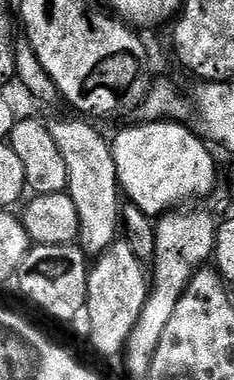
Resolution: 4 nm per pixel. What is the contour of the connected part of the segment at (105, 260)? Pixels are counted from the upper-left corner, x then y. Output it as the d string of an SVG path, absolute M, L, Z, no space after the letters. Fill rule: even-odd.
M117 240L104 254L94 259L93 265L88 269L85 319L87 318L87 326L91 329L92 348L107 358L113 357L114 354L119 356L124 353L130 333L133 332L141 316L149 291L149 274L146 269L143 271L143 268L145 268L145 262L133 254L130 244L126 240Z

